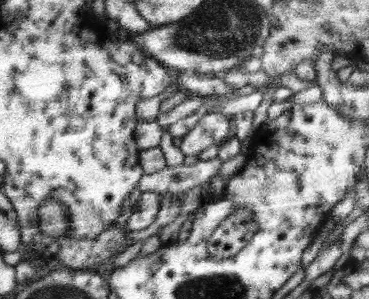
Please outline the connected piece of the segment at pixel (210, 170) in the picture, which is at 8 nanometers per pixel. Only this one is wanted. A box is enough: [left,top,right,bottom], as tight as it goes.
[138,157,223,195]

